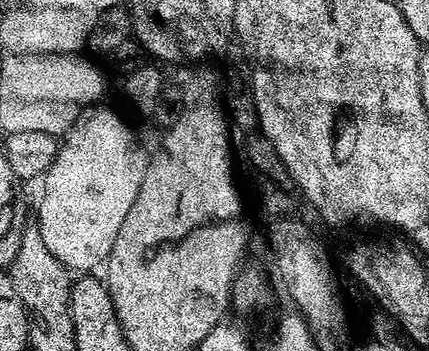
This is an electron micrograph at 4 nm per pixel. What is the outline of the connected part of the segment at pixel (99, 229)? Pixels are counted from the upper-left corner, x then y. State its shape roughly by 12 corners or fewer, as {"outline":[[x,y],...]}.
{"outline":[[85,108],[42,178],[36,227],[80,274],[107,259],[150,159]]}

